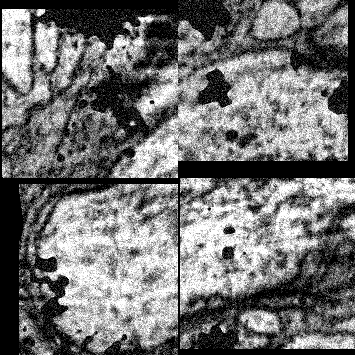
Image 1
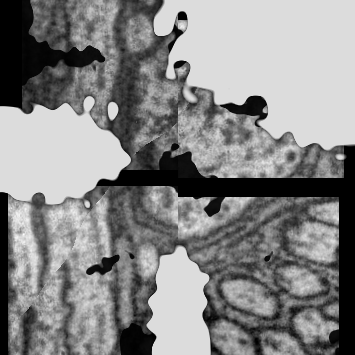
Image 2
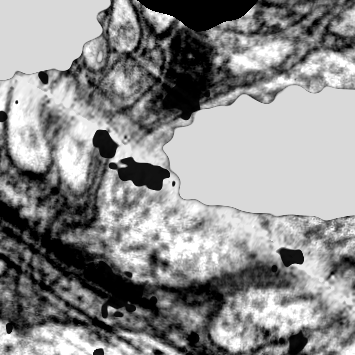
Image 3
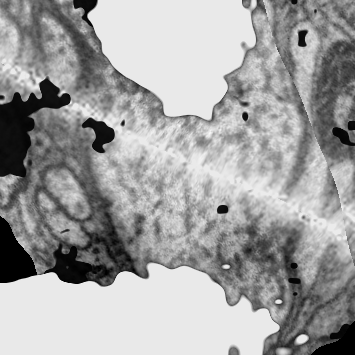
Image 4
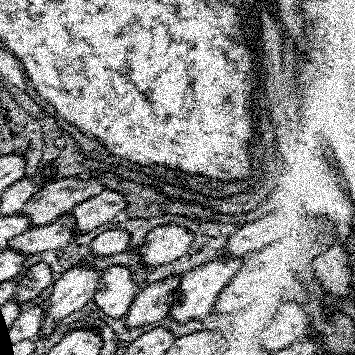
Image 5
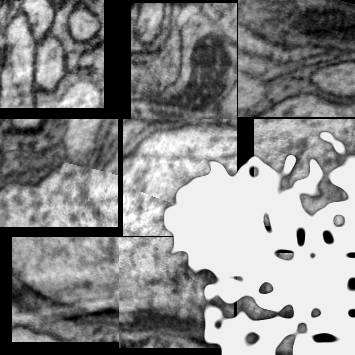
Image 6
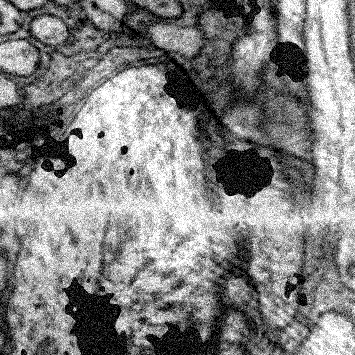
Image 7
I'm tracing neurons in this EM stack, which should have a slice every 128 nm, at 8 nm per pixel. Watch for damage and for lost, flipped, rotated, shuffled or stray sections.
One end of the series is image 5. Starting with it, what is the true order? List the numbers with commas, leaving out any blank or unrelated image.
5, 2, 7, 3, 6, 4, 1

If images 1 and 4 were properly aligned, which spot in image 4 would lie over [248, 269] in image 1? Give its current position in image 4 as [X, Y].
[122, 194]

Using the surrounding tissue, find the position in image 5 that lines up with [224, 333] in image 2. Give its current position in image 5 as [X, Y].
[179, 299]

